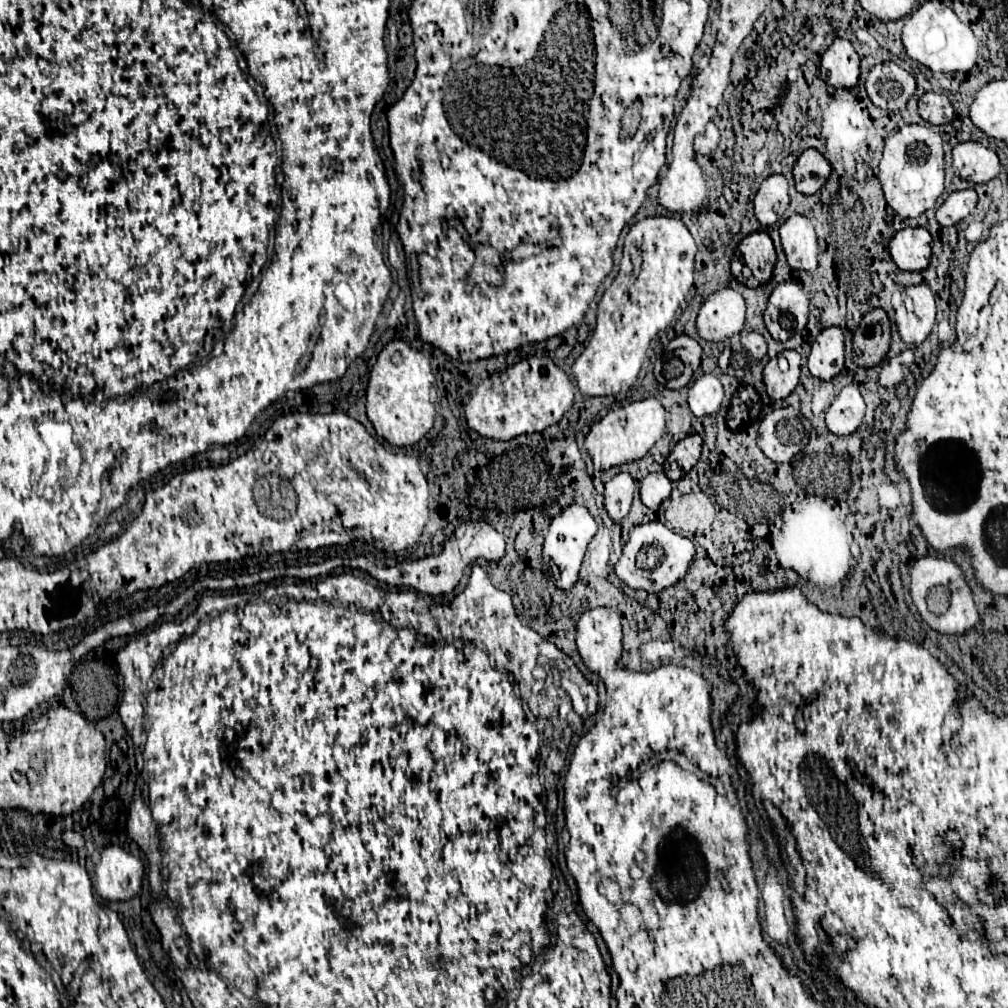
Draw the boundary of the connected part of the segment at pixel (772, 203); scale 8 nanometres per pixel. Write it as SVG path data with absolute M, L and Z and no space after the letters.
M770 175L762 181L754 197L754 213L762 227L772 227L786 213L790 203L788 181L784 175Z

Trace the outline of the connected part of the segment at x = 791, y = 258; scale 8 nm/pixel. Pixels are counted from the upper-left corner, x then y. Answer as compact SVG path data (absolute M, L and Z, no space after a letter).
M790 215L788 221L780 225L782 247L792 269L814 271L820 261L820 247L814 227L804 215Z

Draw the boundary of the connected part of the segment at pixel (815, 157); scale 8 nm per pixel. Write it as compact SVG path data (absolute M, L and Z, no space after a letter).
M806 149L794 165L796 189L804 195L816 193L830 177L830 171L830 161L818 149Z

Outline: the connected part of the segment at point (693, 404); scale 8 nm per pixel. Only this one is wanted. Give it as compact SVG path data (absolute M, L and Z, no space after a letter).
M702 375L690 387L688 405L696 417L704 417L720 409L722 397L724 397L724 389L720 379L716 379L714 375Z

